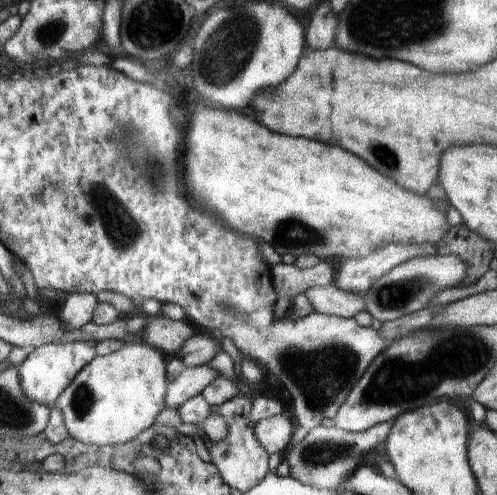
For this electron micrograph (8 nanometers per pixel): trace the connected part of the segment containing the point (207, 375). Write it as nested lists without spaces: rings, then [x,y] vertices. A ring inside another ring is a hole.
[[[179,357],[171,358],[167,367],[166,408],[175,408],[201,395],[221,376],[219,371],[209,365],[188,366]]]

